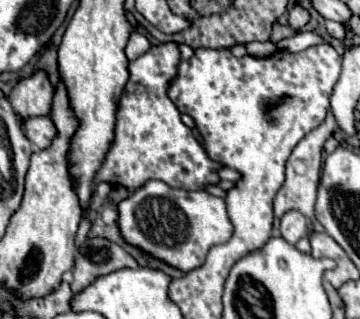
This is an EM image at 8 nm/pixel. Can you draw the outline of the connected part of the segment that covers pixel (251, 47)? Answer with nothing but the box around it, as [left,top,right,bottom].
[246,42,276,58]

